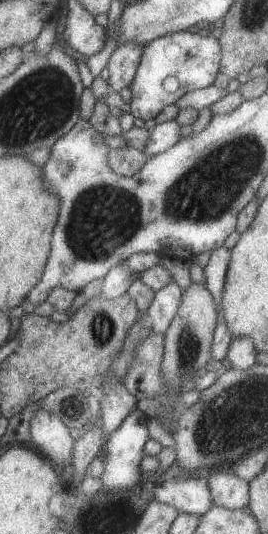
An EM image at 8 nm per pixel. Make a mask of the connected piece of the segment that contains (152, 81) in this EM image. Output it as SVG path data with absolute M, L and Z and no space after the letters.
M178 31L153 39L145 45L137 75L133 78L131 114L136 119L154 119L164 107L176 103L186 93L212 86L221 64L219 39L190 31Z

